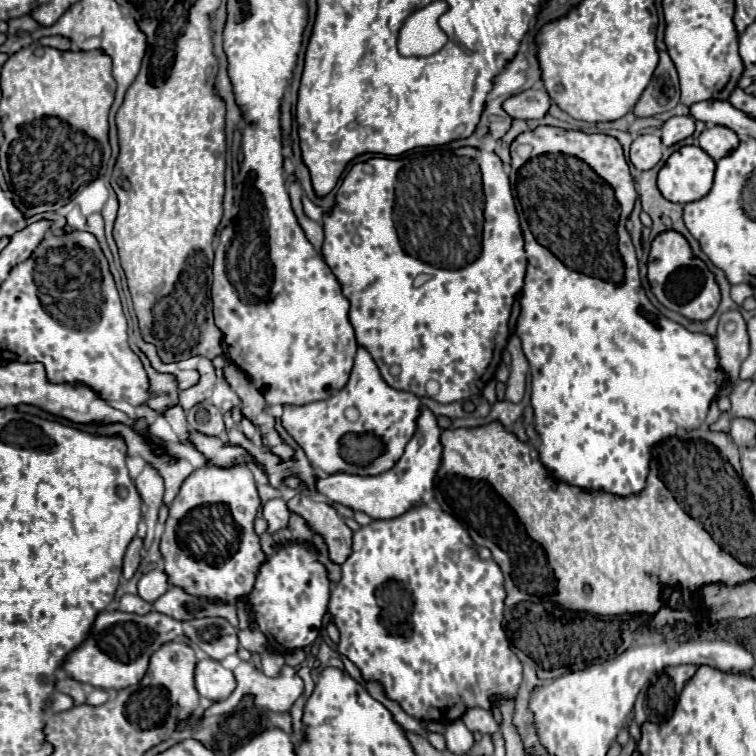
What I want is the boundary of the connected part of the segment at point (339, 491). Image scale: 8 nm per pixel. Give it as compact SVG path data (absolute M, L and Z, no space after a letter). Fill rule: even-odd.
M428 407L420 409L416 433L404 449L404 455L386 473L378 477L362 477L350 473L332 473L316 479L316 491L326 495L330 501L346 505L354 511L364 511L372 519L394 519L406 513L412 505L420 505L418 501L432 501L434 499L434 475L440 465L440 427L436 423L434 413Z

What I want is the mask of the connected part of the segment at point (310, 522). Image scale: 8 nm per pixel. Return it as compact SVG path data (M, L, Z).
M302 491L302 495L288 501L288 509L300 515L314 533L324 537L332 563L342 565L342 561L350 557L352 529L342 521L342 517L338 517L338 513L328 503L314 503L308 497L308 491Z

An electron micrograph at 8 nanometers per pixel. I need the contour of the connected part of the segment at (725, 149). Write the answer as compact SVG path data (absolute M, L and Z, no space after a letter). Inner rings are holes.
M712 125L712 127L706 127L700 135L700 147L714 159L722 159L726 157L728 153L732 153L736 147L738 147L738 135L728 129L728 127L722 127L722 125Z

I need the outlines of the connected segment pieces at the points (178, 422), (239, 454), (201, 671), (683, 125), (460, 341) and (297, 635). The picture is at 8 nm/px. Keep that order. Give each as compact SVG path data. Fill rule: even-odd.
M174 405L164 411L164 419L170 423L174 433L180 437L182 443L188 443L188 425L186 425L186 413L180 405Z
M190 431L190 443L204 455L206 465L218 465L218 467L234 467L236 463L254 463L252 455L240 445L224 443L220 437L208 437L198 431Z
M204 659L196 663L196 689L202 697L210 699L210 701L222 701L226 699L234 687L234 675L232 671L224 669L218 661L214 659Z
M672 117L662 125L662 143L674 145L694 133L694 119L692 117Z
M426 147L414 149L400 157L372 157L366 162L354 163L346 173L342 185L336 191L332 211L324 213L322 227L326 233L322 255L332 273L336 275L344 297L350 301L350 323L356 331L358 345L366 347L372 359L376 361L386 383L400 391L410 391L418 397L430 397L440 403L454 403L462 399L470 399L480 395L484 385L494 377L496 367L500 363L502 349L508 341L508 319L512 311L514 295L522 291L524 273L526 273L526 255L524 255L524 239L518 225L518 213L514 207L514 197L510 189L508 175L502 169L502 161L496 153L476 149L476 147ZM398 365L400 373L392 375L390 367Z
M292 541L276 545L276 549L276 555L260 567L248 601L254 611L254 623L268 639L268 649L274 653L286 653L306 647L318 637L322 617L328 611L330 581L312 545Z

